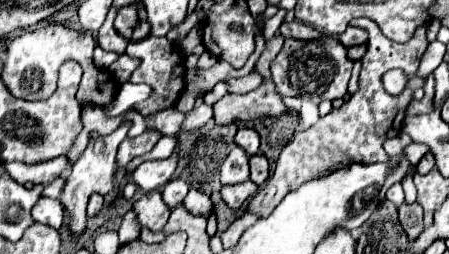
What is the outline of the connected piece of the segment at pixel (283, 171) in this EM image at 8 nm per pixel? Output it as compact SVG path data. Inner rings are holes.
M364 17L352 19L350 25L356 25L356 27L362 27L368 31L366 53L360 59L362 71L360 71L360 79L358 79L358 91L354 95L350 95L350 99L340 109L332 109L326 117L320 117L320 121L316 125L298 133L294 137L294 141L282 149L272 177L268 177L264 187L252 197L248 211L258 213L260 217L266 217L268 211L272 211L286 197L286 193L290 193L290 189L292 191L298 189L304 181L322 177L322 175L334 171L334 167L340 169L340 165L350 165L352 161L386 161L388 159L386 151L382 149L382 143L388 137L392 137L394 119L396 119L396 135L398 135L398 131L402 127L404 111L406 111L408 103L412 101L414 89L424 87L424 81L418 79L414 73L418 69L418 55L422 57L428 47L426 29L418 27L410 41L394 43L394 41L388 41L380 33L378 25L370 19L364 19ZM390 69L402 69L410 77L406 83L406 89L396 97L388 95L382 85L382 75Z

